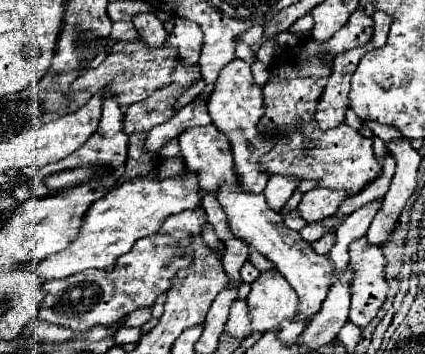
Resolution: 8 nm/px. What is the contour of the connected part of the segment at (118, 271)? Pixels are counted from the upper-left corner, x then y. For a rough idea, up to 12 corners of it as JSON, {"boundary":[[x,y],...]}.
{"boundary":[[186,231],[154,233],[114,271],[46,281],[38,319],[114,325],[192,265]]}

